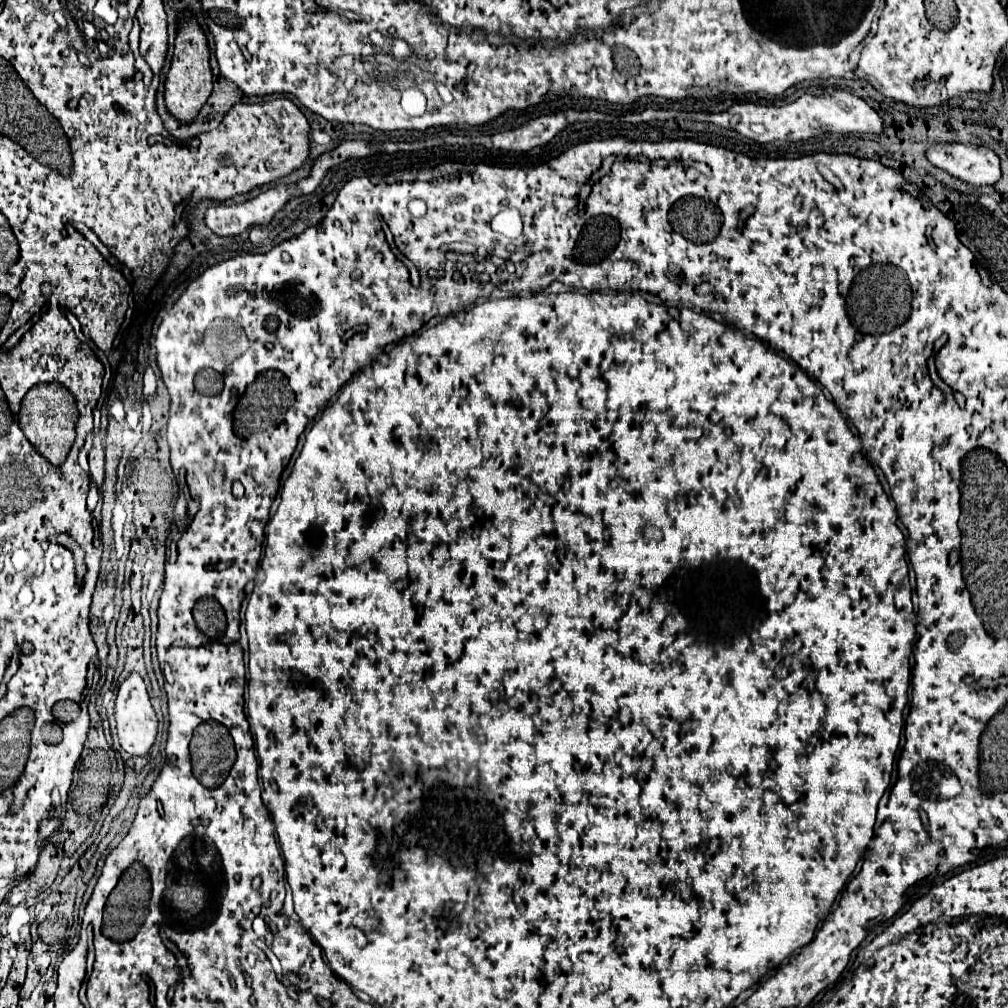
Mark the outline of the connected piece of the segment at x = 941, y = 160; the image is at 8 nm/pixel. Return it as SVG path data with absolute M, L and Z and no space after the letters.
M961 143L935 144L927 150L926 155L937 168L973 187L995 185L997 179L1001 179L999 157L987 147Z

